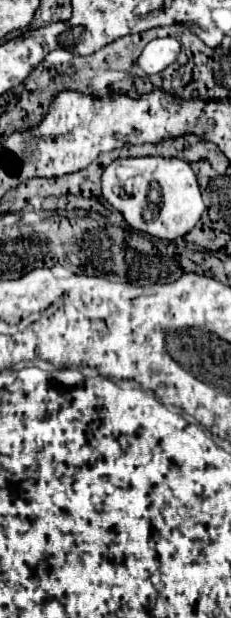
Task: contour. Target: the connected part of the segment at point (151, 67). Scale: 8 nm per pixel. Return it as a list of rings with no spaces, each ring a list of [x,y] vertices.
[[[175,37],[153,39],[145,45],[145,49],[137,57],[135,65],[141,69],[143,75],[151,77],[151,75],[161,73],[165,67],[173,65],[177,61],[179,51],[181,51],[181,43]]]

